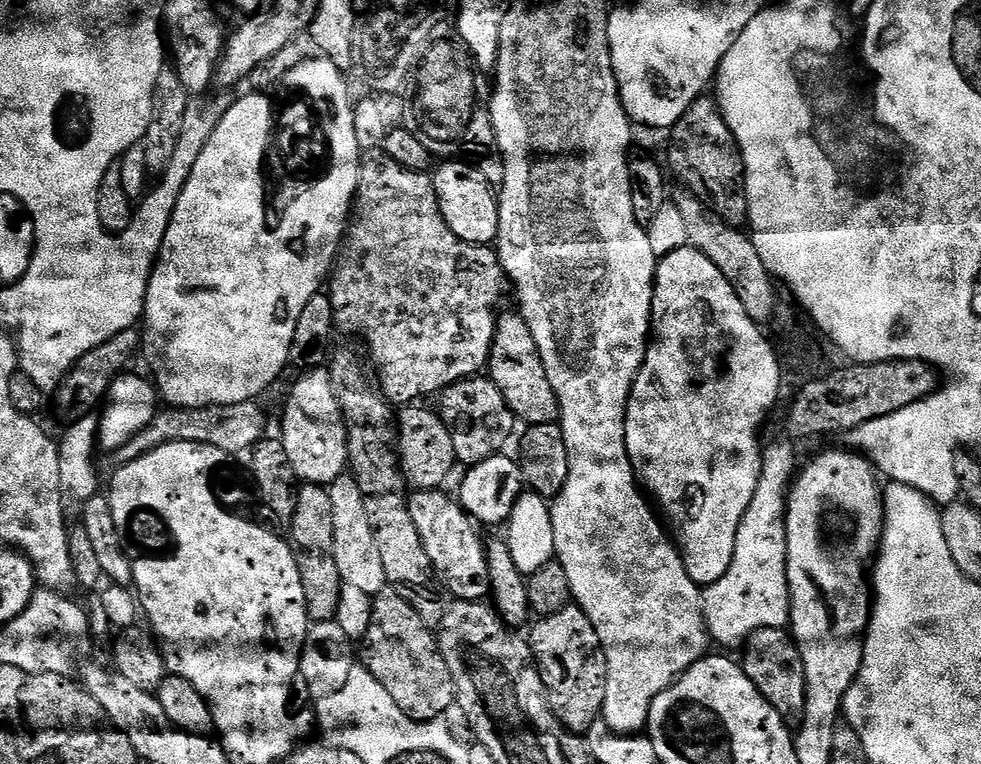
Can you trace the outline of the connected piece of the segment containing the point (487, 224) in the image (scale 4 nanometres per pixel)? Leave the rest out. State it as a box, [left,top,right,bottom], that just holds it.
[432,158,500,245]

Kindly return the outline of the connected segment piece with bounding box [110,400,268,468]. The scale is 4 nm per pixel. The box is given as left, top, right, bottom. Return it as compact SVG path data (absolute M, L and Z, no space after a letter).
M247 400L246 402L238 402L230 406L206 406L205 408L174 408L171 406L164 406L157 411L155 419L136 436L131 436L121 448L111 449L110 456L112 456L112 466L120 467L134 462L136 458L148 453L150 450L156 449L162 444L168 444L171 440L182 440L184 442L202 442L210 446L218 446L218 450L229 454L235 452L247 453L255 446L259 440L265 439L266 432L264 427L267 426L268 420L264 417L264 412L259 408L259 403L256 400Z

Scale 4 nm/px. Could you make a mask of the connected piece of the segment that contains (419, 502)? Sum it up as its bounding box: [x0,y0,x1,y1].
[408,490,491,601]

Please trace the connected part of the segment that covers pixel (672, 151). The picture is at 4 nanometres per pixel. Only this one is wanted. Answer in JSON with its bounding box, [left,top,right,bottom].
[668,94,750,226]

